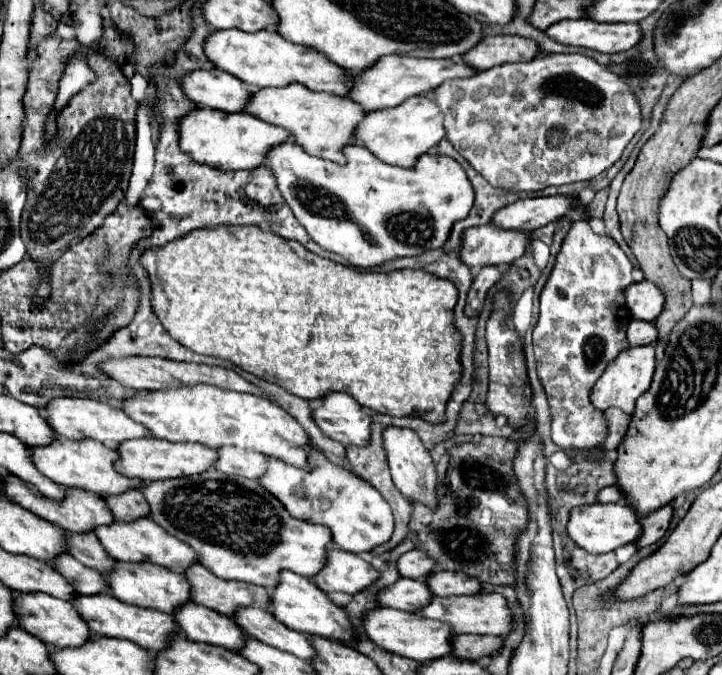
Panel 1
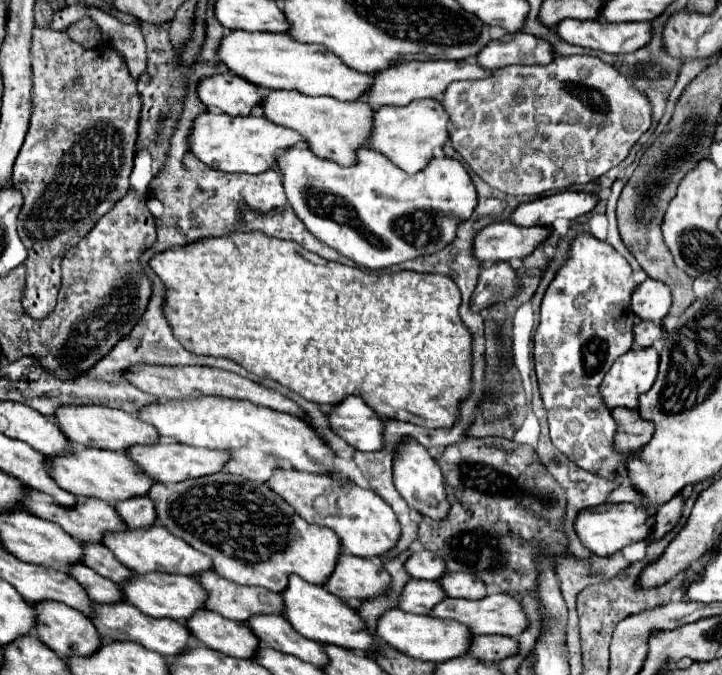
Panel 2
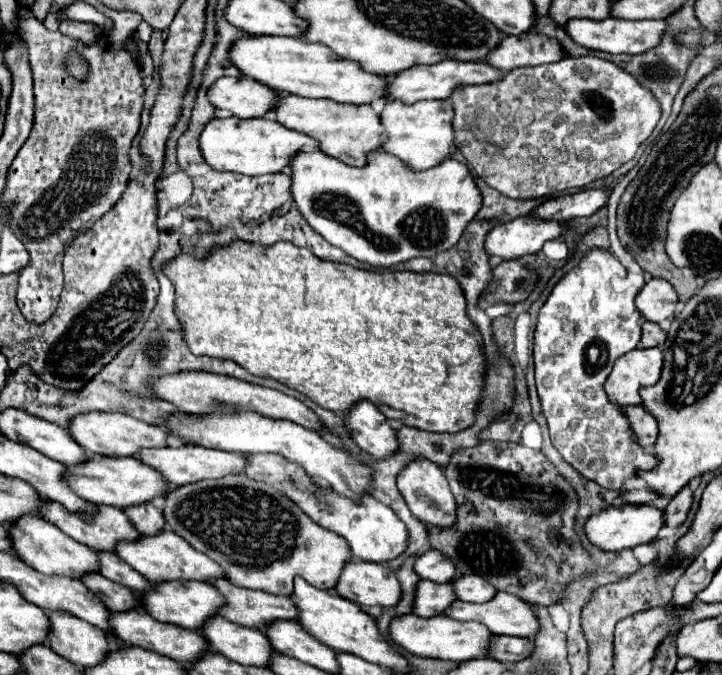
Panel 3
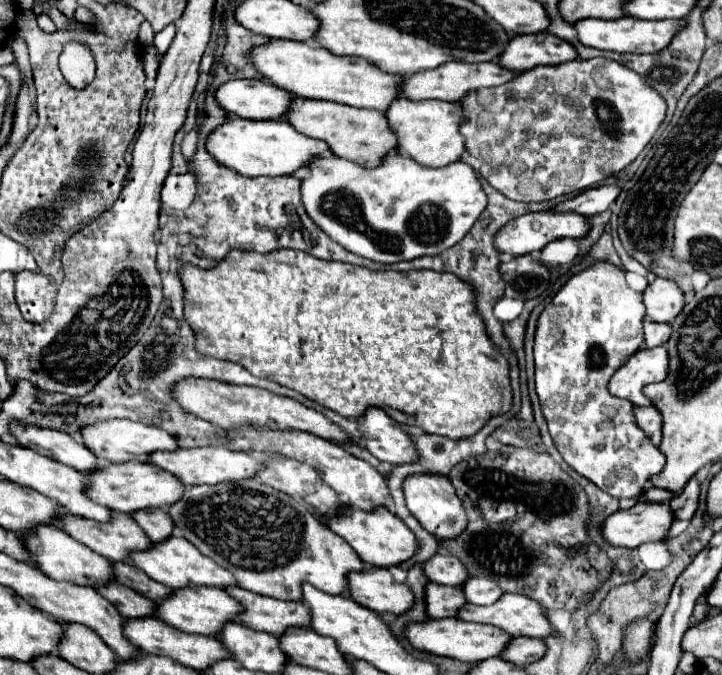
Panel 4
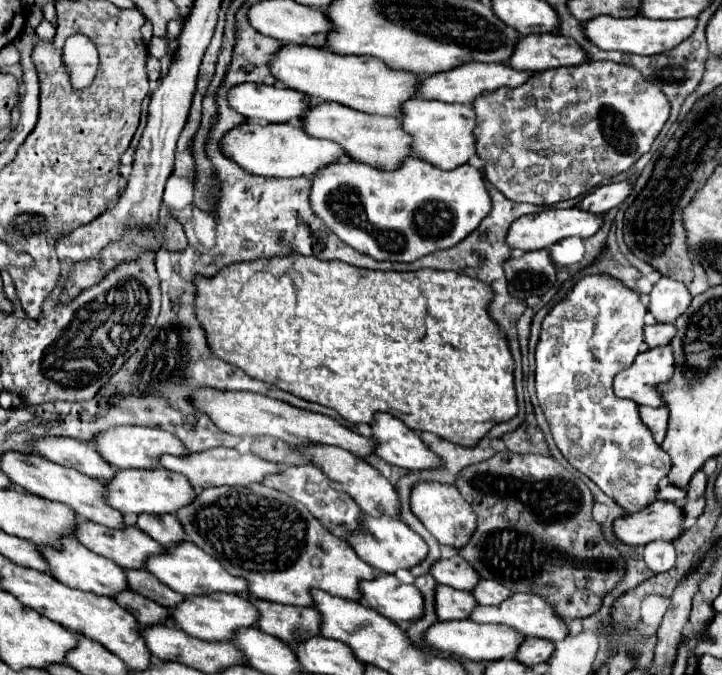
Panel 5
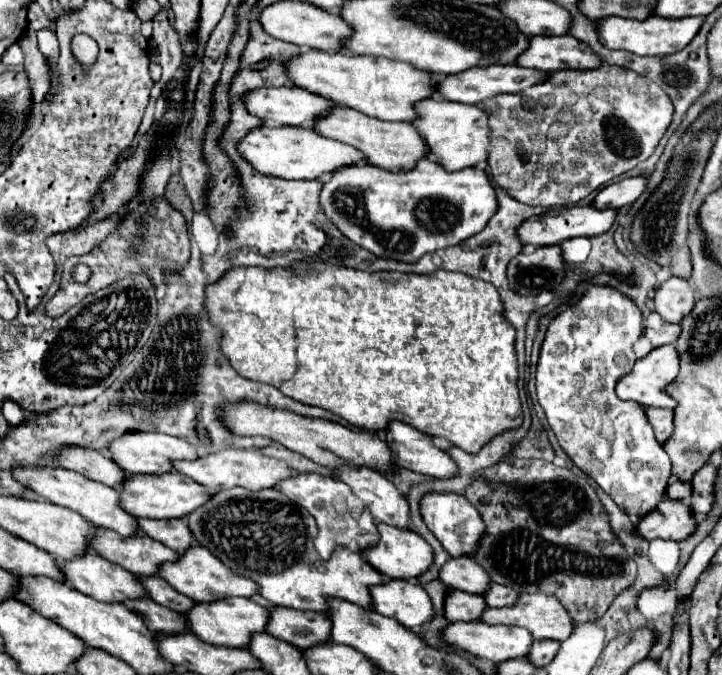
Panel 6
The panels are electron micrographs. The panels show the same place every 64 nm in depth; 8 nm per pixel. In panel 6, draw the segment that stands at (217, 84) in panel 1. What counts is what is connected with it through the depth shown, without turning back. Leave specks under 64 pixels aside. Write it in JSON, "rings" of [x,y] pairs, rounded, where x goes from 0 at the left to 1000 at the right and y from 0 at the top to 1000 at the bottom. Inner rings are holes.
{"rings":[[[352,130],[338,139],[341,163],[366,184],[432,187],[463,154],[418,130]]]}

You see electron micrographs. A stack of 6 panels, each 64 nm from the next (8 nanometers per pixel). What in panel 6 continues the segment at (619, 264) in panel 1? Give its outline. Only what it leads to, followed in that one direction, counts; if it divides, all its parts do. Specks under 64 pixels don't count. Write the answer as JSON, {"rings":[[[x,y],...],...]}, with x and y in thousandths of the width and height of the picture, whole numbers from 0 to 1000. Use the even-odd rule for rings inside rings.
{"rings":[[[812,421],[812,433],[798,450],[765,471],[756,489],[756,501],[748,516],[742,545],[742,584],[756,610],[759,628],[773,649],[773,658],[787,679],[825,717],[848,735],[848,741],[873,764],[892,764],[920,738],[920,726],[928,711],[931,684],[920,664],[906,649],[903,631],[892,616],[892,604],[875,593],[859,593],[850,581],[853,563],[864,551],[875,548],[881,536],[878,510],[889,498],[889,459],[875,441],[837,421]]]}

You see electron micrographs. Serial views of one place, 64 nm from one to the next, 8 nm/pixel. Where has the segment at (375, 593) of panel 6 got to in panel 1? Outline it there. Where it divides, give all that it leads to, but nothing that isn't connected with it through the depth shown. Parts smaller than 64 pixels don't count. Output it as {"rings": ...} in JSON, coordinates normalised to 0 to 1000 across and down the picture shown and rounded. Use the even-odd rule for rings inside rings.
{"rings":[[[457,809],[452,815],[452,833],[449,841],[432,853],[432,862],[440,865],[449,877],[479,877],[493,880],[496,874],[504,874],[524,856],[524,844],[518,844],[507,830],[488,818],[468,815],[465,809]]]}

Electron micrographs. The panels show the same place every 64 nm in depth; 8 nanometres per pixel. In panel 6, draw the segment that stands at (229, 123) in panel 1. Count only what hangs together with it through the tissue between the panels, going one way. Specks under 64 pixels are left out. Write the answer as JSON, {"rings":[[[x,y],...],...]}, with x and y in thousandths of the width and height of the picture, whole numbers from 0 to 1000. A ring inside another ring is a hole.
{"rings":[[[360,187],[349,190],[332,210],[330,210],[330,228],[349,243],[360,258],[368,261],[382,261],[382,264],[396,264],[396,267],[435,267],[446,258],[457,258],[465,249],[482,246],[501,240],[504,231],[474,210],[449,204],[438,199],[435,193],[424,193],[416,187]]]}

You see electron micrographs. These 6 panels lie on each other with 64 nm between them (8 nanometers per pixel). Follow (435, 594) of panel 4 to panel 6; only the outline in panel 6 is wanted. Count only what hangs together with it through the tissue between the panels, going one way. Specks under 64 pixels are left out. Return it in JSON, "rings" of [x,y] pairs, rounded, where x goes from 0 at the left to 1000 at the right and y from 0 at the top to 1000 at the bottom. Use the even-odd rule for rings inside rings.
{"rings":[[[618,874],[615,883],[615,913],[620,921],[651,921],[662,919],[665,907],[673,901],[670,886],[665,880],[643,880],[640,874]]]}

